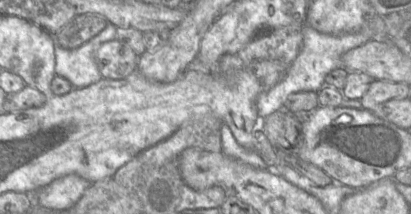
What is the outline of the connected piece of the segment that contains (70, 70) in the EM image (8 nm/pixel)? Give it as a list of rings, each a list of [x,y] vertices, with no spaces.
[[[110,23],[96,36],[74,49],[65,49],[55,42],[55,74],[67,79],[73,88],[84,88],[102,79],[96,54],[100,45],[116,37],[116,27]]]

